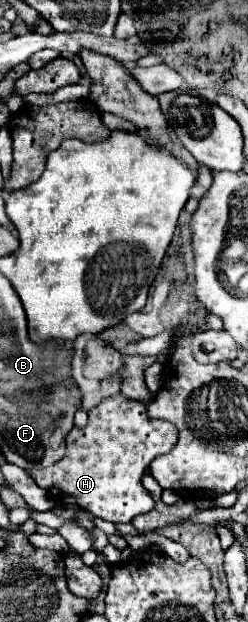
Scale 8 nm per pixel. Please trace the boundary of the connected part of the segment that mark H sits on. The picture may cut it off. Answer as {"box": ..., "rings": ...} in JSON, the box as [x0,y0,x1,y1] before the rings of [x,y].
{"box":[26,393,178,523],"rings":[[[116,393],[88,411],[86,427],[72,427],[66,437],[66,455],[56,465],[26,473],[54,499],[62,499],[62,505],[78,505],[104,521],[130,523],[132,517],[152,511],[154,501],[142,487],[142,475],[150,461],[168,453],[176,441],[178,429],[172,423],[150,419],[146,403]]]}

